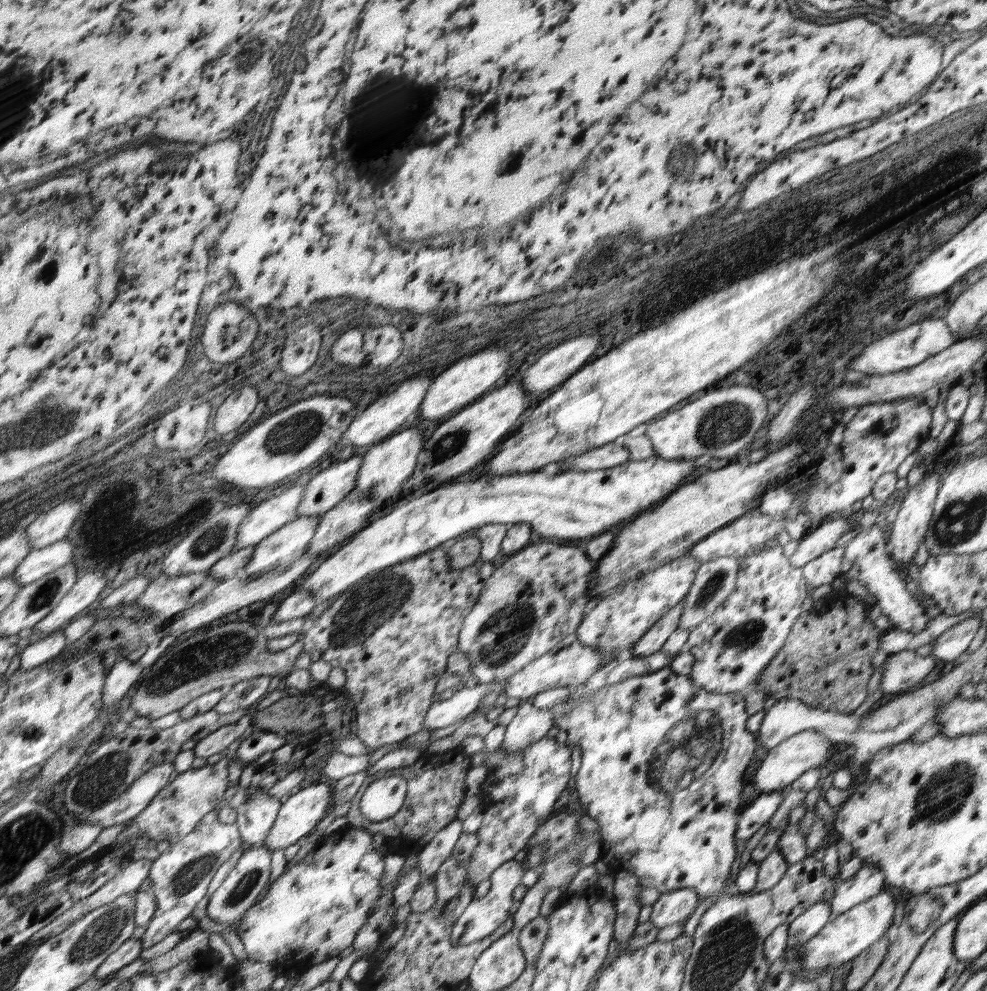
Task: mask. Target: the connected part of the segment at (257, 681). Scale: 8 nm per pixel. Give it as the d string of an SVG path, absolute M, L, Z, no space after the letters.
M264 675L249 678L228 689L226 696L216 705L218 713L232 714L241 709L248 709L267 691L271 676Z

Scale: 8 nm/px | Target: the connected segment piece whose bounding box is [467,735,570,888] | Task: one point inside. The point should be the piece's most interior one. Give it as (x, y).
(520, 790)

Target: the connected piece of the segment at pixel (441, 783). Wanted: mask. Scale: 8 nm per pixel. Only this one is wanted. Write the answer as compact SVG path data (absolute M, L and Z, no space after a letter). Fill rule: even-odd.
M456 749L444 754L423 755L416 760L412 766L405 768L394 768L394 770L378 771L363 781L360 790L352 798L351 808L345 815L349 820L348 825L358 828L365 828L372 831L372 834L380 834L389 855L399 855L408 858L410 855L418 855L424 846L432 840L442 828L456 820L458 808L464 800L464 776L470 768L470 762L462 762L458 758L460 752ZM400 776L407 782L407 796L400 810L389 819L380 822L369 821L360 811L359 802L362 794L366 792L367 786L372 780L381 777Z

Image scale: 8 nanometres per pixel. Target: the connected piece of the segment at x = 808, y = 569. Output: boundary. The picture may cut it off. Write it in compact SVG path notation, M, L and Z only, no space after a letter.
M850 531L842 535L842 546L835 546L810 562L801 566L804 578L807 578L808 584L815 589L822 584L832 583L841 574L841 564L844 552L844 544L848 544L853 539L854 534Z

